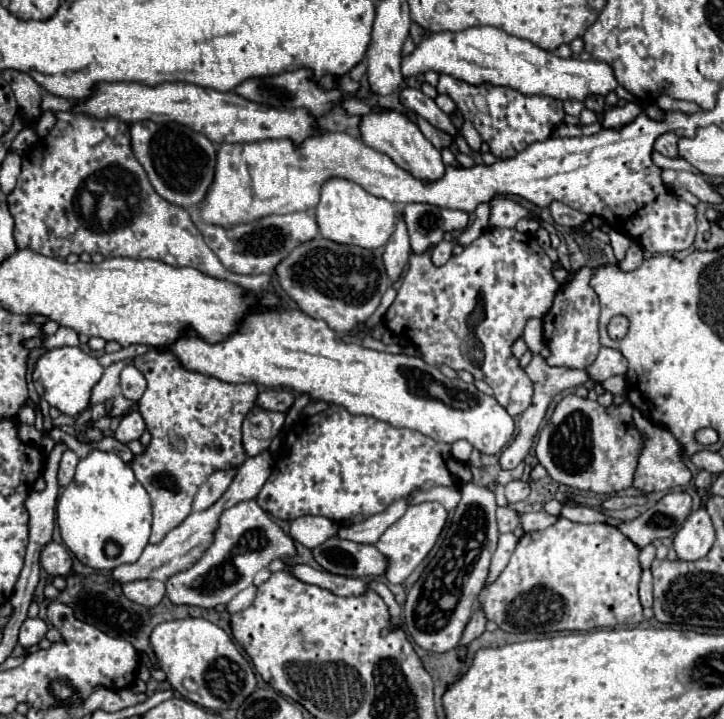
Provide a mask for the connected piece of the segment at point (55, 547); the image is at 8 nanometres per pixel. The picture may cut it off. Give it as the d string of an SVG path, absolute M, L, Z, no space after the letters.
M49 542L41 552L41 566L49 576L67 576L71 572L71 556L63 544Z

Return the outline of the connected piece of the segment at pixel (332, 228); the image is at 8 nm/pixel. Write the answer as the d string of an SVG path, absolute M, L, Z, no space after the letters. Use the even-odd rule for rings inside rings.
M331 178L323 184L321 200L317 204L317 224L323 238L337 244L353 244L367 250L375 250L389 240L395 230L395 220L397 206L383 198L371 196L359 184L343 178Z

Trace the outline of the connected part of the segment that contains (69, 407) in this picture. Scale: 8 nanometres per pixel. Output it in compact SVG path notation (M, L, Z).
M65 346L65 348L55 348L43 354L33 370L33 384L35 390L43 400L47 400L51 406L61 410L67 416L77 416L83 410L91 408L91 390L93 386L101 380L105 368L99 364L95 356L89 352L83 352L77 346Z

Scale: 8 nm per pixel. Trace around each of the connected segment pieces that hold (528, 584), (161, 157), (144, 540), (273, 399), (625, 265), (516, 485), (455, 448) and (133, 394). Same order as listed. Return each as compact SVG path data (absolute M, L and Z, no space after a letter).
M559 518L553 526L541 532L527 532L519 540L509 564L499 578L483 586L479 606L487 620L493 620L505 632L585 632L609 626L635 626L643 620L643 608L637 596L641 576L639 550L615 526L609 524L575 524Z
M143 120L131 124L131 146L135 158L147 172L151 186L161 198L181 208L189 208L205 200L209 186L213 184L217 164L215 144L205 134L193 132L191 128L177 122L157 124Z
M93 450L87 458L81 458L73 482L63 490L57 502L57 524L65 546L75 554L81 564L91 566L93 570L113 570L121 564L133 564L139 560L141 552L149 544L151 536L151 504L149 494L137 482L129 464L125 464L113 452Z
M279 388L279 390L265 390L259 394L257 404L263 410L277 410L277 412L287 412L295 402L295 396L291 390Z
M633 242L633 244L629 246L629 250L627 250L625 260L619 264L619 268L621 268L621 270L635 270L641 262L643 262L643 248L641 248L637 242Z
M513 480L505 486L505 496L509 502L519 502L527 498L527 494L529 494L529 484L523 480Z
M459 440L459 442L453 442L453 444L451 444L451 454L453 454L457 460L461 460L461 462L467 462L467 460L469 460L471 450L473 450L473 446L471 446L469 442L465 442L465 440Z
M125 366L121 372L121 394L133 402L137 402L145 392L145 378L135 366Z

